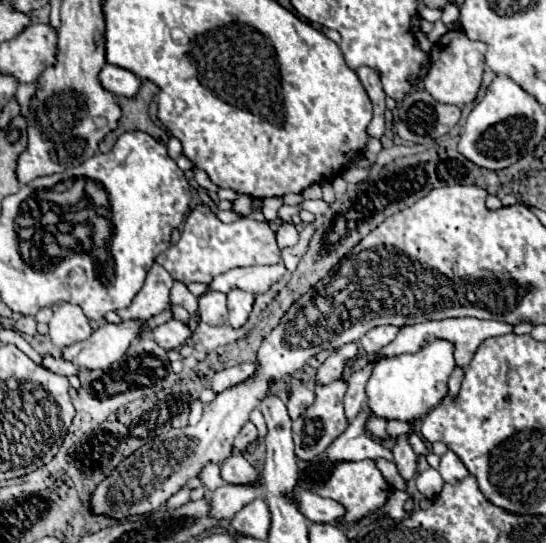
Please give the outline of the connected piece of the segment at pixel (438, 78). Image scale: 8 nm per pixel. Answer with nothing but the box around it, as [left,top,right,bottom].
[424,30,486,106]

